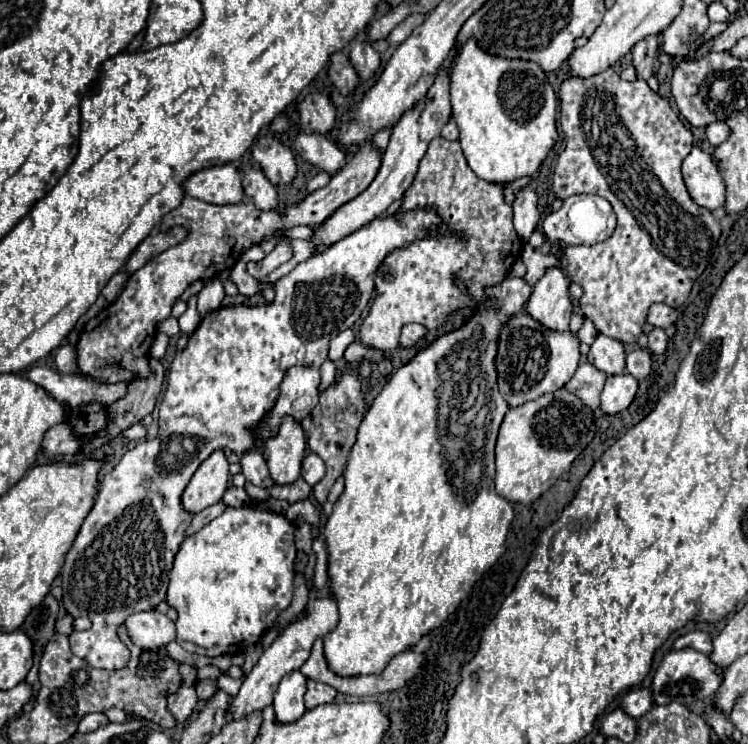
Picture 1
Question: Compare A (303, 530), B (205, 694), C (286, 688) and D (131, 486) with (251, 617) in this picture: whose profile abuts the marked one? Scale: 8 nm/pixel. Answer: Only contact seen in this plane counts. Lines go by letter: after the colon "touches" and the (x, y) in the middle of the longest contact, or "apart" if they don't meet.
A: touches (293, 538)
B: apart
C: apart
D: touches (172, 567)

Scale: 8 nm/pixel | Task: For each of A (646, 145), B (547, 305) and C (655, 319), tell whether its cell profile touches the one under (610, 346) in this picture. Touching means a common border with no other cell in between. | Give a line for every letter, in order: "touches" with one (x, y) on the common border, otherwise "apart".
A: touches (614, 338)
B: apart
C: apart

